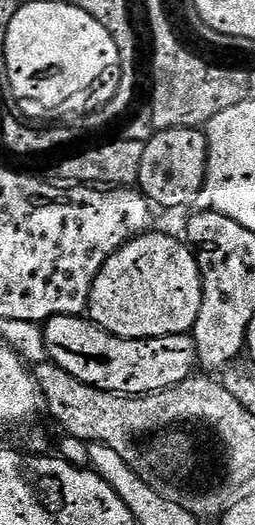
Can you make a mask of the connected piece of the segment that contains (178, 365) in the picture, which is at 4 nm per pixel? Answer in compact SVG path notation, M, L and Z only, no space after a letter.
M55 315L43 324L43 328L49 360L57 367L66 369L66 373L78 377L78 381L103 391L119 391L122 395L149 395L155 391L165 391L168 387L193 378L195 371L192 370L198 367L196 343L191 334L167 335L157 339L123 339L111 335L92 322L91 318L79 315Z

